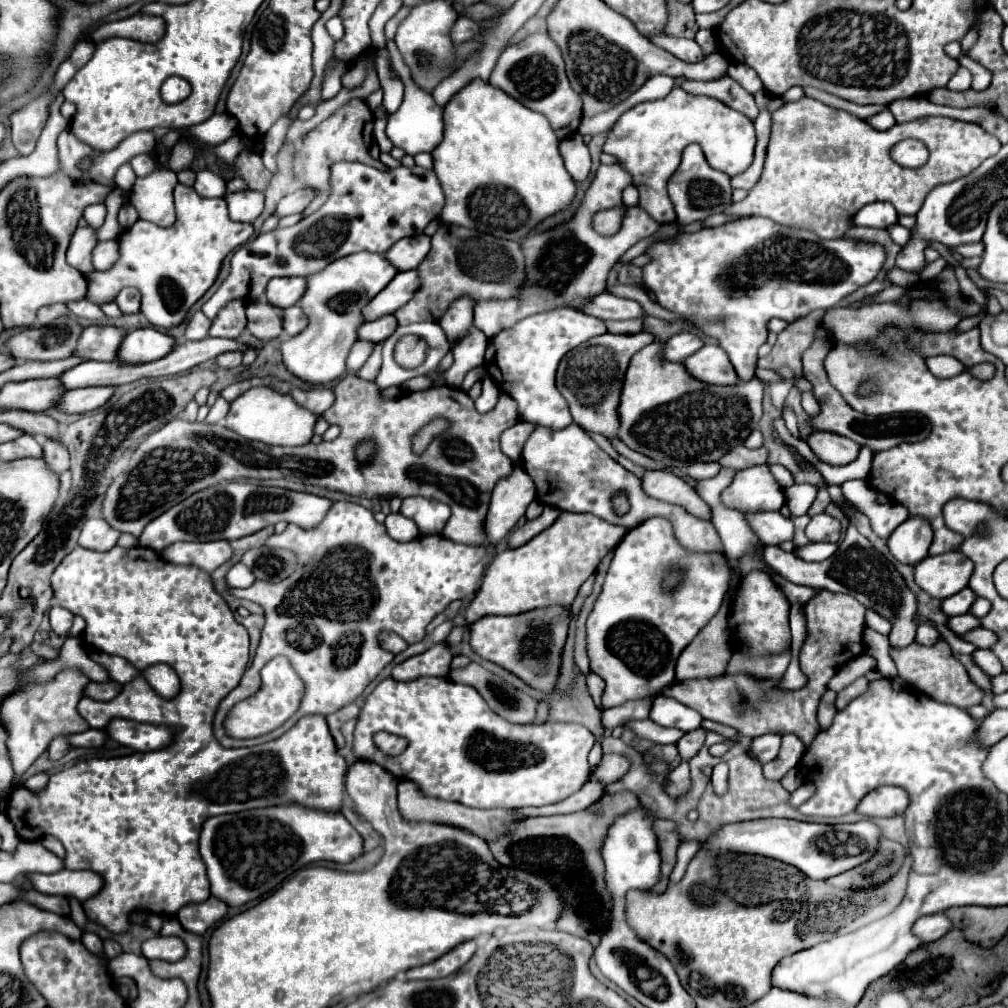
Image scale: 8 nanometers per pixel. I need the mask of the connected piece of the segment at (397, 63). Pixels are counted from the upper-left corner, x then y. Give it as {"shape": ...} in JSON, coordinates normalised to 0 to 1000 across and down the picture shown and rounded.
{"shape":[[[391,42],[385,44],[385,52],[389,58],[389,65],[393,67],[393,71],[397,73],[397,79],[403,85],[403,93],[401,93],[401,101],[399,105],[387,113],[385,123],[383,123],[383,135],[387,137],[387,141],[395,147],[399,147],[403,153],[413,155],[417,151],[429,151],[437,141],[438,141],[438,129],[440,129],[440,121],[438,121],[438,107],[435,103],[431,103],[429,95],[425,91],[421,91],[419,87],[415,87],[415,83],[411,83],[411,79],[407,77],[407,67],[403,65],[401,58],[395,56],[395,48]]]}

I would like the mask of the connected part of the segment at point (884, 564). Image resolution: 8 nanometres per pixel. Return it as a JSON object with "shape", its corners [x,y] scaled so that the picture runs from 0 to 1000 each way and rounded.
{"shape":[[[847,522],[841,524],[839,534],[831,542],[829,550],[817,558],[798,558],[798,556],[790,554],[788,550],[778,548],[772,542],[760,542],[758,556],[774,571],[778,571],[780,575],[784,575],[788,579],[843,589],[849,595],[853,595],[859,603],[865,603],[871,609],[879,611],[883,617],[887,617],[885,619],[887,623],[881,631],[885,643],[899,643],[901,639],[907,637],[907,627],[909,627],[909,619],[905,617],[909,611],[907,589],[899,583],[899,579],[897,579],[895,571],[889,567],[889,563]]]}

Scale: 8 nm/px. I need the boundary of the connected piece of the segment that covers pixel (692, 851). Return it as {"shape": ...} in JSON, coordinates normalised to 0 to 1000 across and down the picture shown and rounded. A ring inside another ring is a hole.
{"shape":[[[690,832],[679,835],[678,838],[674,839],[671,848],[671,857],[665,868],[665,875],[667,877],[673,876],[678,871],[684,855],[694,842],[694,838],[695,835]]]}

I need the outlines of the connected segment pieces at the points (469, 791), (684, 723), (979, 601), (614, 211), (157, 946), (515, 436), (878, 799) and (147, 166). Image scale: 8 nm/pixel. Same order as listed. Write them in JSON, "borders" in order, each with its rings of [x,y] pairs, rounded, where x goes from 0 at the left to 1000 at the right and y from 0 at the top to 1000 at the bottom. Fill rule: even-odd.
{"borders":[[[[381,673],[365,688],[355,708],[349,746],[377,758],[397,774],[413,776],[427,790],[468,802],[516,802],[552,798],[573,786],[583,774],[603,780],[625,764],[625,754],[617,748],[597,748],[593,760],[587,762],[583,758],[587,736],[587,728],[569,718],[514,720],[496,714],[468,681],[444,673],[409,677]],[[377,724],[401,730],[405,742],[397,750],[379,748],[369,736],[369,728]]],[[[653,689],[646,699],[644,712],[661,722],[675,722],[675,724],[690,724],[694,722],[696,710],[687,702],[679,700],[677,696]]],[[[968,593],[966,599],[962,601],[962,609],[970,611],[970,613],[976,613],[980,609],[980,605],[982,605],[982,597],[976,593]]],[[[613,204],[613,206],[605,206],[605,208],[597,208],[589,212],[589,230],[593,230],[595,234],[609,234],[615,224],[617,224],[617,214],[621,212],[621,204]]],[[[153,929],[141,937],[141,946],[151,952],[165,952],[175,954],[185,946],[185,937],[177,929]]],[[[514,417],[508,425],[504,425],[504,427],[498,431],[498,448],[502,448],[504,454],[508,454],[510,458],[514,458],[514,448],[518,446],[520,438],[524,437],[524,433],[528,431],[530,425],[532,425],[530,419]]],[[[873,780],[861,786],[853,794],[849,806],[853,806],[859,812],[881,812],[881,810],[895,808],[899,804],[899,798],[901,798],[901,790],[895,782]]],[[[139,153],[133,159],[129,159],[129,163],[131,163],[135,175],[145,175],[145,173],[149,173],[155,167],[153,157],[149,153]]]]}

